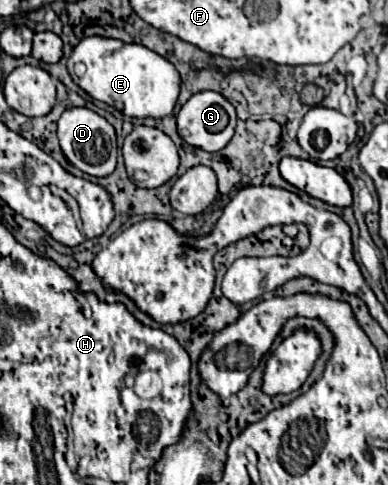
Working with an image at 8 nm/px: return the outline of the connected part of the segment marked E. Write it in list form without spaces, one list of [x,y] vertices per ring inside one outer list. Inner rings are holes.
[[[104,37],[82,39],[74,47],[68,59],[68,71],[74,83],[80,89],[84,89],[92,99],[108,103],[118,111],[122,111],[124,115],[138,119],[146,119],[146,117],[162,119],[170,115],[174,111],[180,93],[180,75],[168,59],[146,49],[144,45],[136,45],[136,43],[128,45],[118,39],[104,39]],[[76,63],[86,65],[84,77],[74,75]]]

